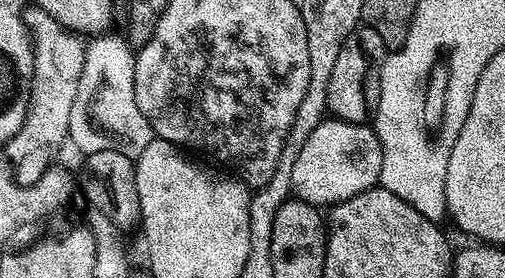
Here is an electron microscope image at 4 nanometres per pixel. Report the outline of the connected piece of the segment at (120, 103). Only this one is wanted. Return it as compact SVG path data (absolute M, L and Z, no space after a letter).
M104 34L96 36L86 45L85 66L77 86L77 98L73 98L73 110L69 114L69 133L75 134L82 124L135 124L143 120L135 97L136 53L122 35Z

